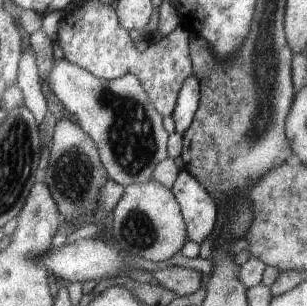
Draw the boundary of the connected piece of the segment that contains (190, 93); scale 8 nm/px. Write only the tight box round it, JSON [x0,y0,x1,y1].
[172,74,200,135]

